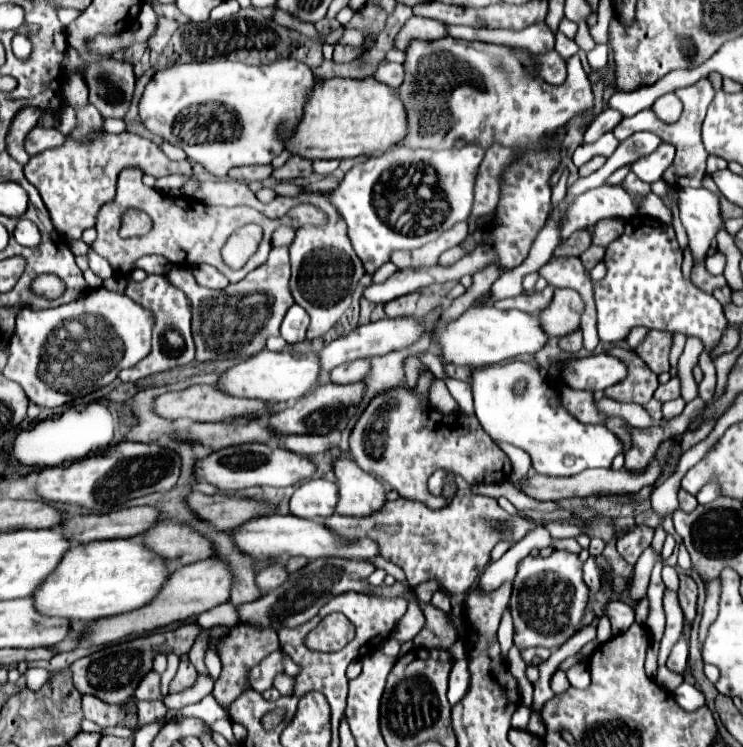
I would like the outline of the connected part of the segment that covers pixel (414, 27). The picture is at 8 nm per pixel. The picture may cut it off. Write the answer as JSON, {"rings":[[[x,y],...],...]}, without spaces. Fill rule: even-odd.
{"rings":[[[411,16],[405,26],[399,30],[395,42],[393,42],[393,48],[395,50],[401,50],[405,52],[407,46],[413,42],[413,40],[425,40],[425,42],[431,42],[431,40],[439,40],[445,36],[445,28],[441,22],[437,20],[431,20],[431,18],[421,18],[421,16]]]}

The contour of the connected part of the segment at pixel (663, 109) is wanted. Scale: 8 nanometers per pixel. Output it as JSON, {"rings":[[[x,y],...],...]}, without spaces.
{"rings":[[[665,94],[665,96],[661,96],[661,98],[655,100],[655,104],[651,106],[651,110],[653,110],[653,112],[657,114],[657,118],[661,118],[663,122],[673,124],[673,122],[679,120],[683,108],[681,108],[681,102],[679,102],[679,98],[677,98],[675,94]]]}

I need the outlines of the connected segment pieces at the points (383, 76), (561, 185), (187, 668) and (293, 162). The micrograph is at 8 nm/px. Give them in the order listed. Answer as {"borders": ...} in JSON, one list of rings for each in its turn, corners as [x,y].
{"borders":[[[[387,62],[387,64],[379,64],[379,68],[375,70],[373,76],[391,88],[399,88],[405,78],[405,68],[403,68],[403,64]]],[[[564,170],[556,186],[552,188],[552,197],[551,197],[552,208],[555,207],[557,204],[559,204],[559,201],[562,201],[566,196],[568,176],[569,172],[567,172],[567,170]]],[[[181,662],[175,678],[173,678],[171,684],[169,684],[169,690],[171,690],[173,694],[183,692],[183,690],[187,690],[189,686],[193,686],[195,680],[197,680],[197,670],[195,670],[195,666],[193,666],[191,662]]],[[[293,156],[291,160],[285,162],[285,166],[273,170],[273,178],[279,180],[279,182],[289,182],[293,178],[307,178],[309,174],[313,172],[313,162],[311,160],[305,160],[301,156]]]]}

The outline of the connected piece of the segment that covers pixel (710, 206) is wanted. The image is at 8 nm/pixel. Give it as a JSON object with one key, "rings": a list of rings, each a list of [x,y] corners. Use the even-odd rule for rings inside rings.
{"rings":[[[683,188],[679,190],[679,210],[693,256],[707,256],[709,244],[723,224],[719,216],[719,196],[705,188]]]}

